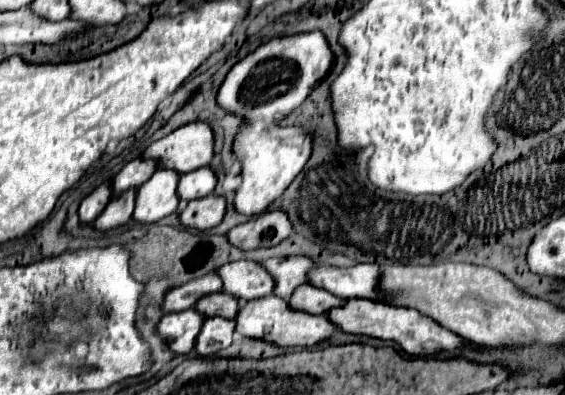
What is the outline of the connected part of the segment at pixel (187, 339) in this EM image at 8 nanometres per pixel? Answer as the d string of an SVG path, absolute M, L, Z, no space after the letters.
M194 308L172 312L162 318L162 322L158 324L158 332L174 354L188 354L194 348L194 340L198 338L204 318L206 316L202 316Z

